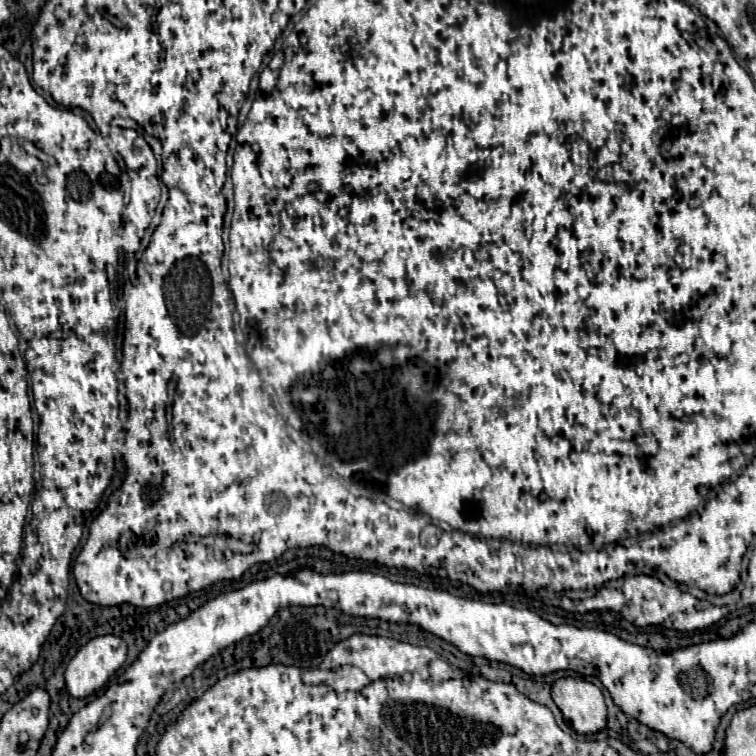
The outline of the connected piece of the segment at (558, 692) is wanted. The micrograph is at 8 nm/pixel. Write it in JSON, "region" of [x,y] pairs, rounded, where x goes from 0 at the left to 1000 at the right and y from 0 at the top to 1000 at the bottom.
{"region":[[[746,894],[730,905],[730,926],[746,944],[746,955],[765,971],[786,971],[802,960],[796,915],[767,894]]]}

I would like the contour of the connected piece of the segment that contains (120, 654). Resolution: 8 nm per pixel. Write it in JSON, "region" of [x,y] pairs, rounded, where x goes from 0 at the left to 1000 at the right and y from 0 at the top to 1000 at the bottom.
{"region":[[[130,841],[111,852],[90,876],[85,897],[93,921],[114,923],[132,913],[143,897],[164,878],[164,847],[156,841]]]}

